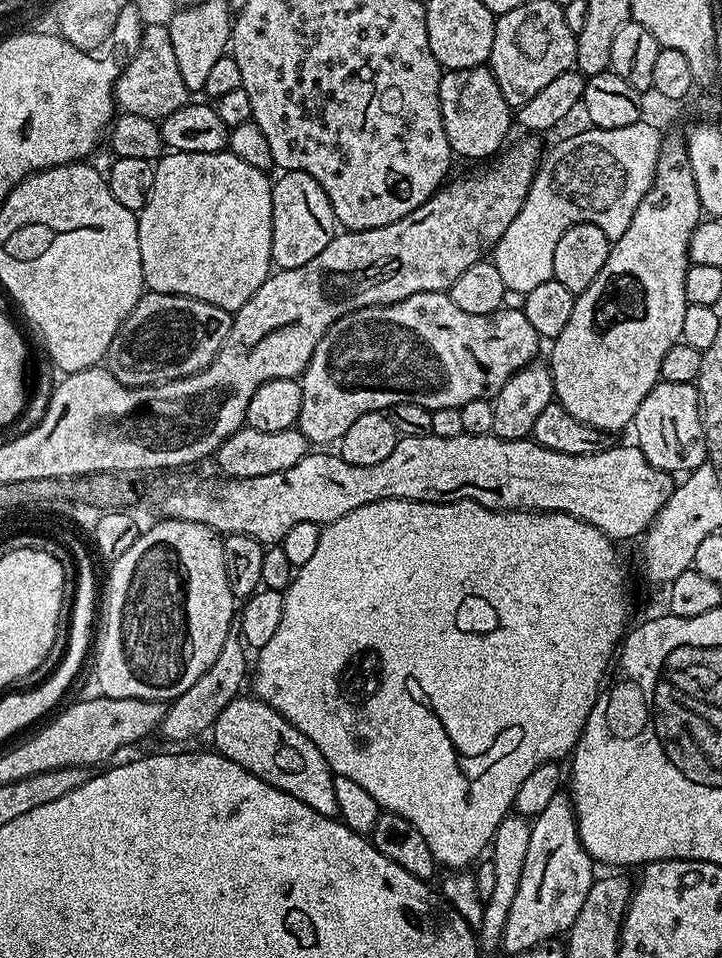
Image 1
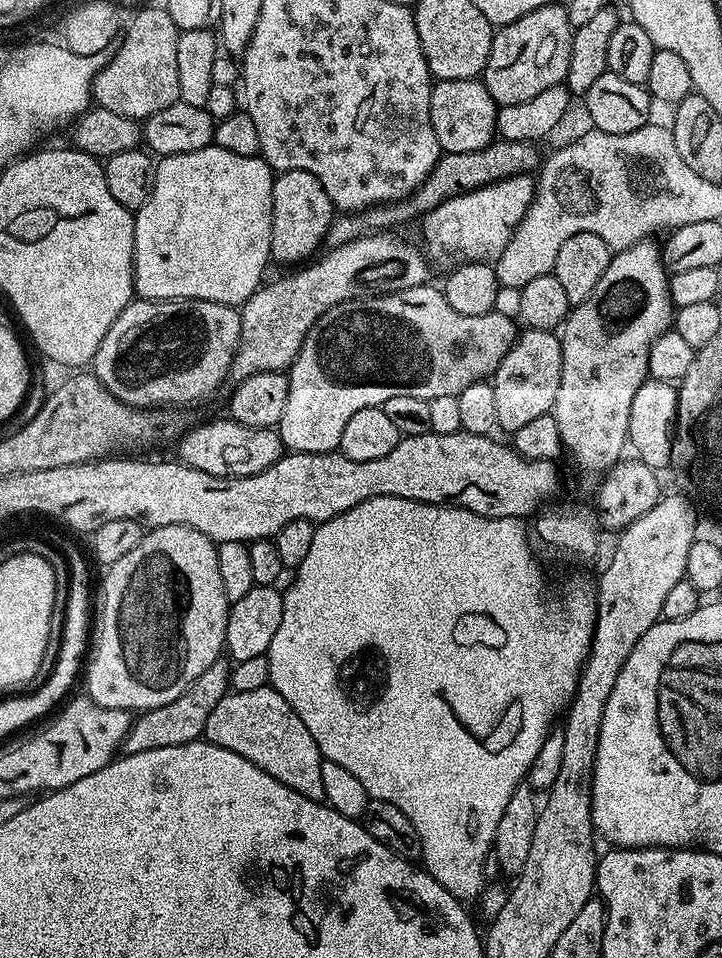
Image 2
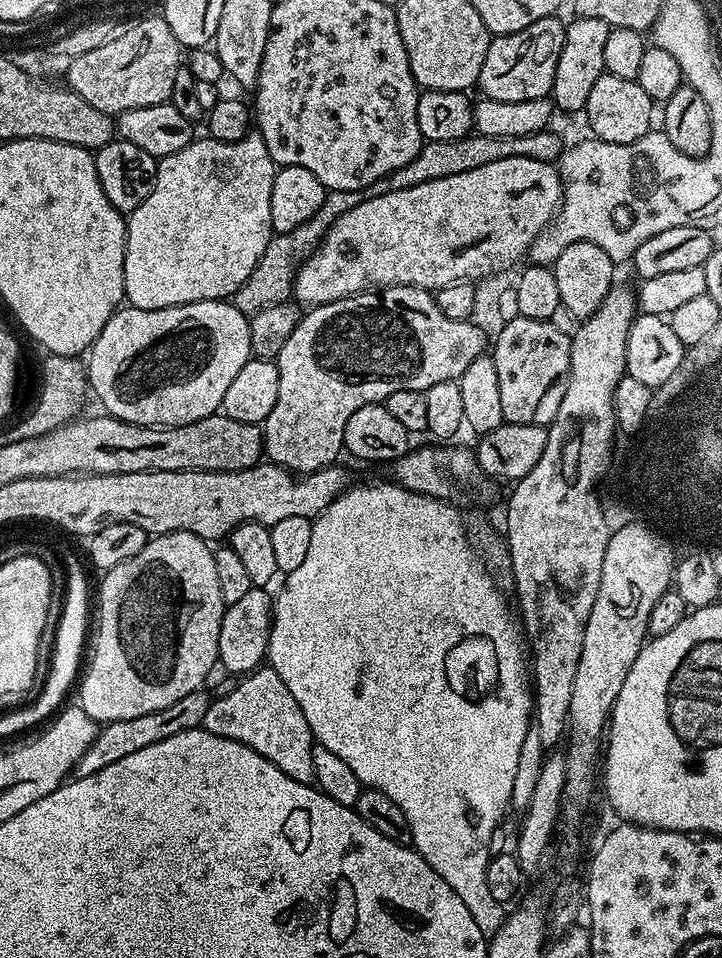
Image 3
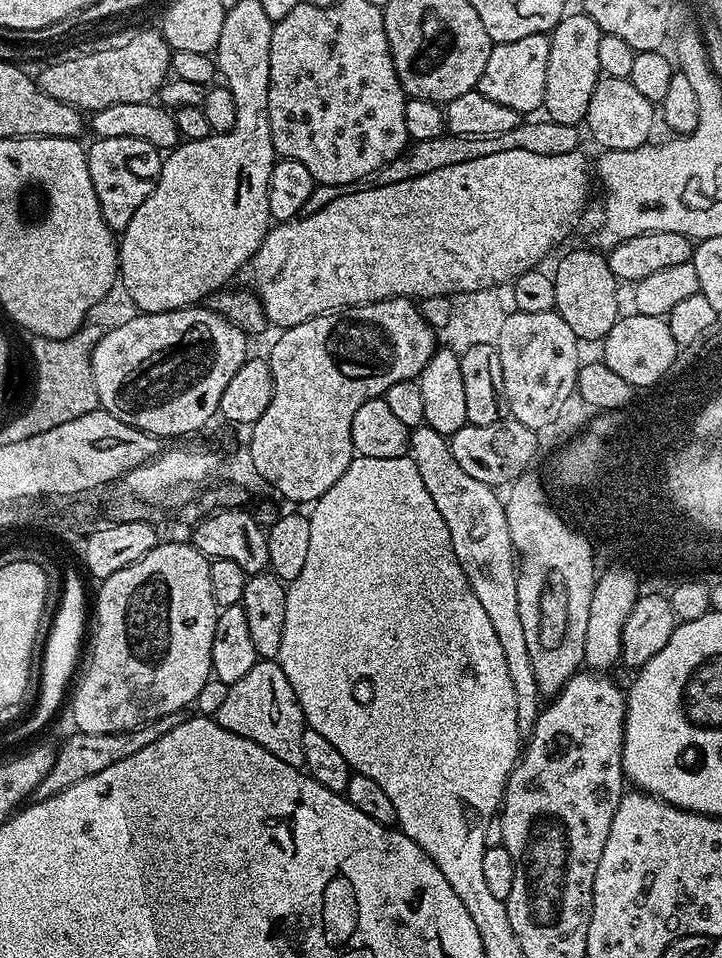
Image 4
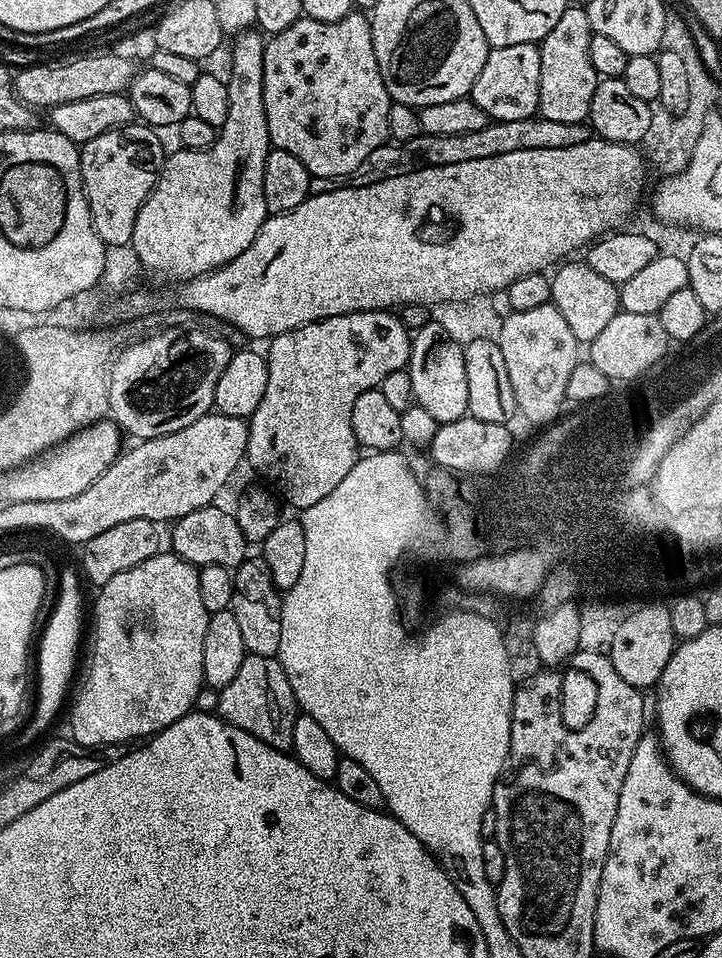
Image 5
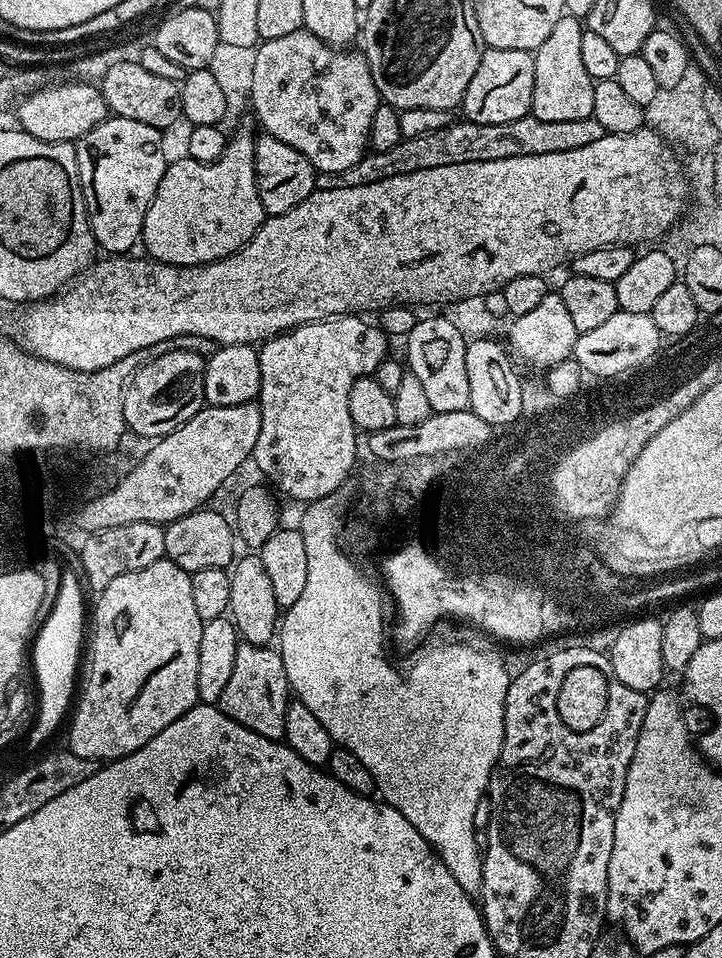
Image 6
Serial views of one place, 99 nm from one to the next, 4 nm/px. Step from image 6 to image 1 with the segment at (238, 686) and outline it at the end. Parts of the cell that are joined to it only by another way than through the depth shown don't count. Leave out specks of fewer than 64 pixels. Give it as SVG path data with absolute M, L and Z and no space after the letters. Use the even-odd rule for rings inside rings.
M252 694L237 696L230 702L230 706L226 706L226 710L222 710L222 714L218 714L218 718L210 729L211 736L211 747L220 755L238 762L242 770L262 778L262 782L278 790L289 792L294 798L298 798L298 802L306 802L310 810L318 810L318 814L331 817L337 815L338 798L334 798L336 776L326 762L326 758L322 758L322 750L318 750L318 746L314 746L314 742L310 742L310 738L306 738L302 730L298 730L289 720L282 718L282 714L273 710L265 700L257 700Z

